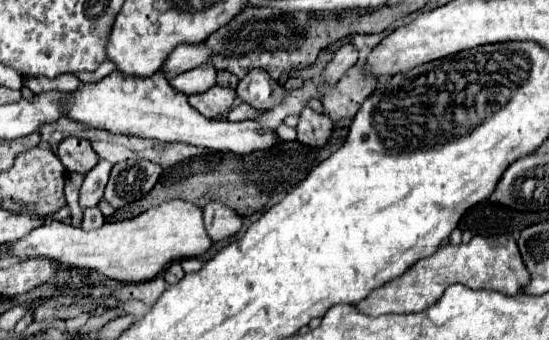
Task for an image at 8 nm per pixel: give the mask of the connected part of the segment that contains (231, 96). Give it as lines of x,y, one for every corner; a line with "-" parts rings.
214,85
214,87
208,89
206,93
192,95
192,97
188,99
188,103
190,103
198,113
202,113
204,117
216,117
216,115
226,113
226,111
232,107
234,99
236,99
234,89
224,89
224,87

